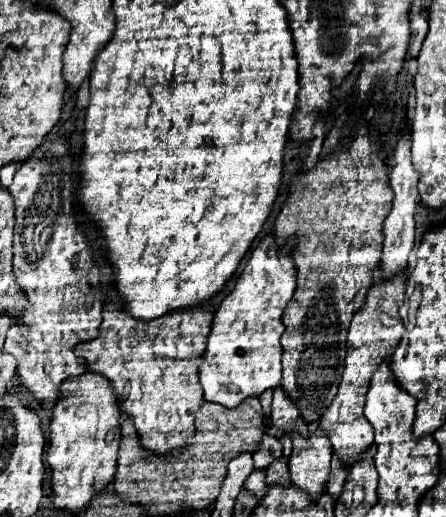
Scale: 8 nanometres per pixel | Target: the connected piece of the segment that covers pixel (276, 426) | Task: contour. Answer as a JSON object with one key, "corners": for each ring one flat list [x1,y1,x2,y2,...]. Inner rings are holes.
{"corners":[[275,387,273,391,273,411,271,411,271,427,267,429,271,435,281,435,281,433,295,433,299,431,301,435,309,435,309,425,299,413,299,407,295,401,285,393,283,387]]}

